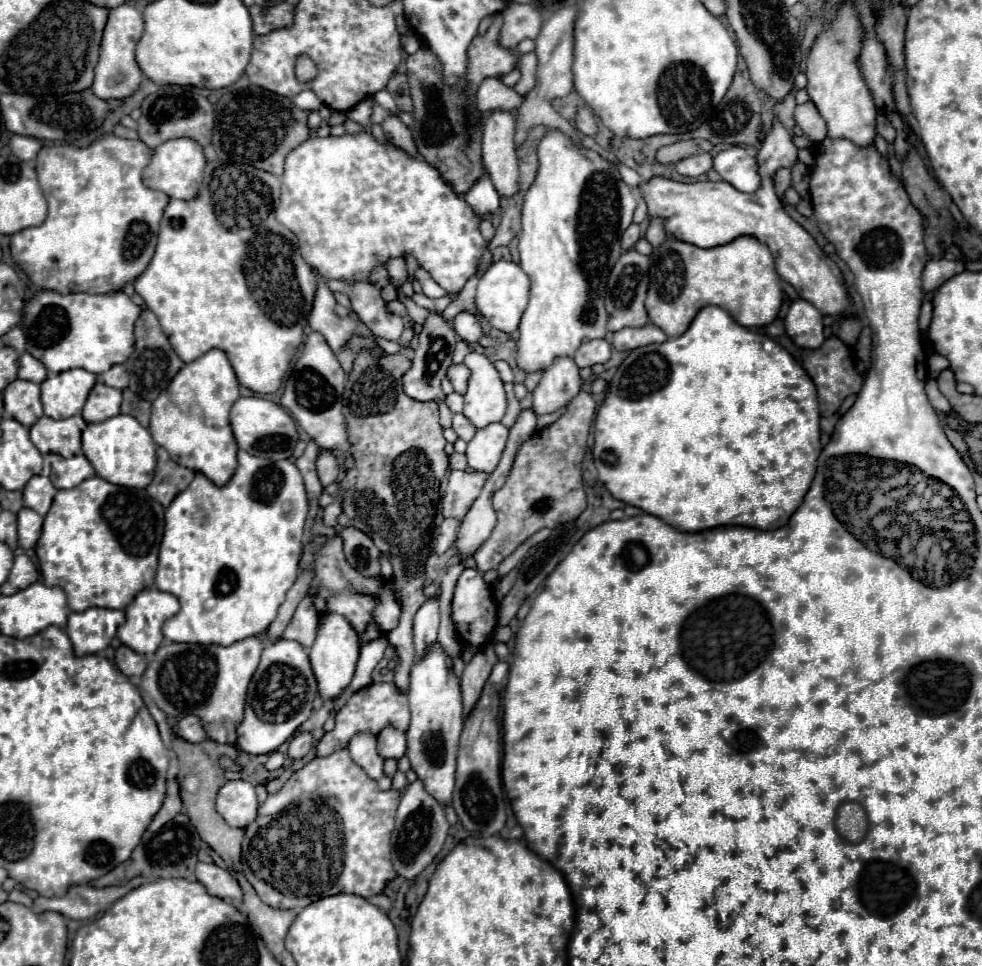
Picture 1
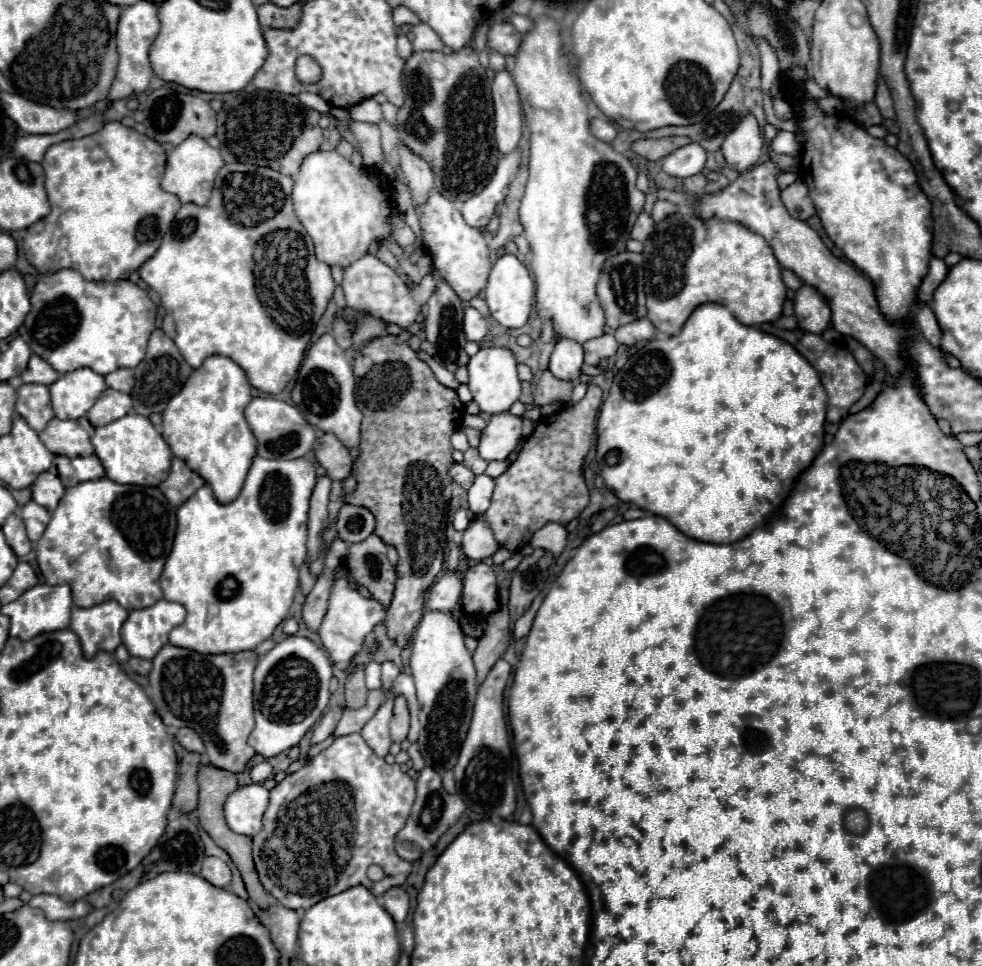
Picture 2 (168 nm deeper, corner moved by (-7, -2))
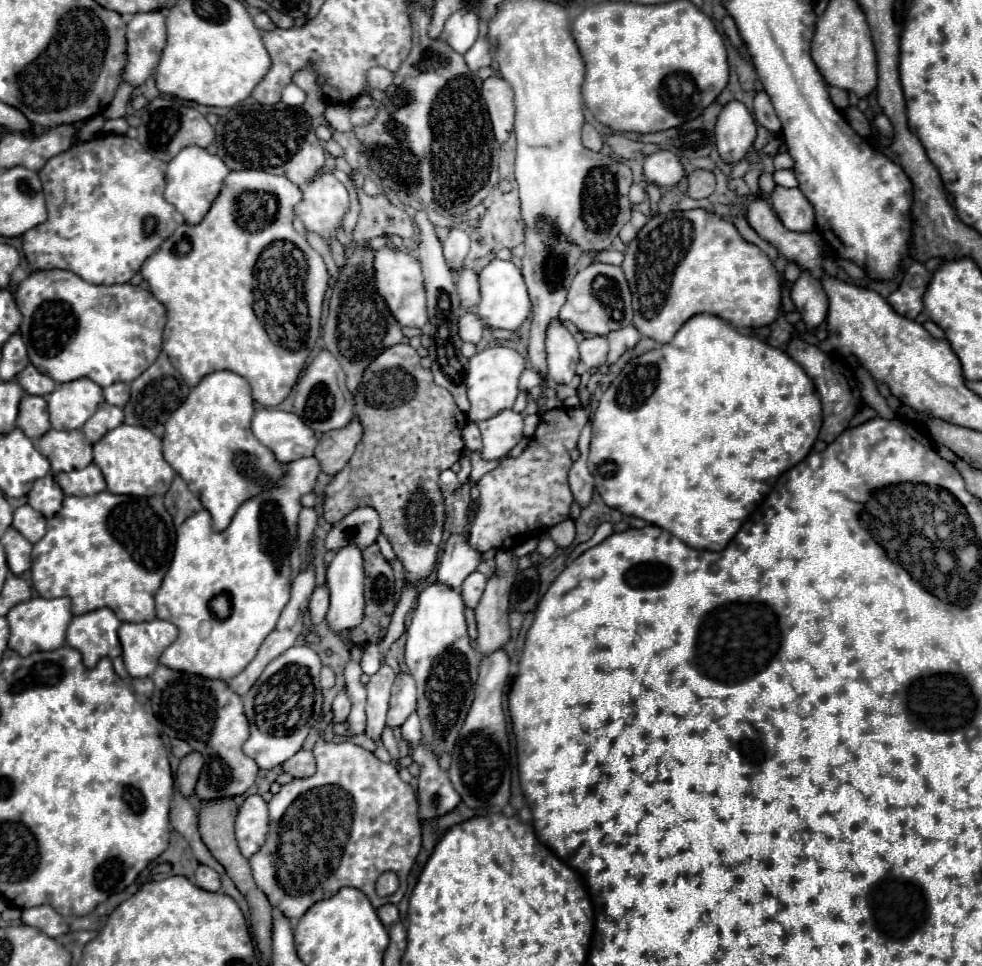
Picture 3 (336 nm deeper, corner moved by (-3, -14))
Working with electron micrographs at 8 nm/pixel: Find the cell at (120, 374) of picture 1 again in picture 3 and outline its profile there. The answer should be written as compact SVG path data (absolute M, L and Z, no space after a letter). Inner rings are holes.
M114 383L110 387L104 387L106 403L116 405L116 407L124 407L128 403L128 391L130 391L128 383Z

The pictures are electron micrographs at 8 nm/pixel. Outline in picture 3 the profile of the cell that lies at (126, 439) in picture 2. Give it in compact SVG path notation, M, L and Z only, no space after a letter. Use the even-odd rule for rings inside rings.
M118 425L116 429L108 431L96 445L94 445L94 463L104 473L106 485L110 493L116 495L136 495L136 497L152 497L164 495L170 489L174 479L174 469L162 457L162 441L146 427L132 427L132 425Z

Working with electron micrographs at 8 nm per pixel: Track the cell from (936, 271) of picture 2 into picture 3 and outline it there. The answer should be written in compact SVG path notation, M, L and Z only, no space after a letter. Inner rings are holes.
M914 261L906 271L900 287L888 295L890 307L908 319L916 319L918 313L922 311L922 295L928 287L930 273L924 269L922 263Z

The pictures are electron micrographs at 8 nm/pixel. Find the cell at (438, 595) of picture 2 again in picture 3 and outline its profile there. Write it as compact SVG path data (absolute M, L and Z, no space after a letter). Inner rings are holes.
M460 533L450 535L446 545L444 545L444 553L440 559L440 567L438 567L438 581L448 583L450 587L460 587L462 581L476 571L476 567L484 561L484 555L474 549L468 539Z

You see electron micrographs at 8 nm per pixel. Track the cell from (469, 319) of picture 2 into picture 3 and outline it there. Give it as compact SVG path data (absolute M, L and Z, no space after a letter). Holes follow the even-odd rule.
M464 313L458 321L458 335L462 337L462 341L470 341L470 343L478 343L482 339L482 321L478 315L474 313Z

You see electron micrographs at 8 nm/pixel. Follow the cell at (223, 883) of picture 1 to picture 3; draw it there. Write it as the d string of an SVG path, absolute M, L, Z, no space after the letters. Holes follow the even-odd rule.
M200 865L196 869L196 877L194 879L196 879L196 885L204 887L206 891L220 891L220 877L208 865Z

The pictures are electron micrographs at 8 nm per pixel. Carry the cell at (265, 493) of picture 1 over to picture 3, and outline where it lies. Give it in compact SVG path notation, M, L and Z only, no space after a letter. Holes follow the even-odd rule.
M316 457L296 459L286 465L284 479L270 491L246 501L234 515L228 529L214 533L210 513L206 509L188 517L176 533L176 549L172 565L156 593L158 619L170 621L178 627L178 639L162 655L160 663L206 679L230 681L256 657L262 641L274 631L282 609L290 599L292 579L298 575L298 513L302 509L300 497L314 489L320 463Z

